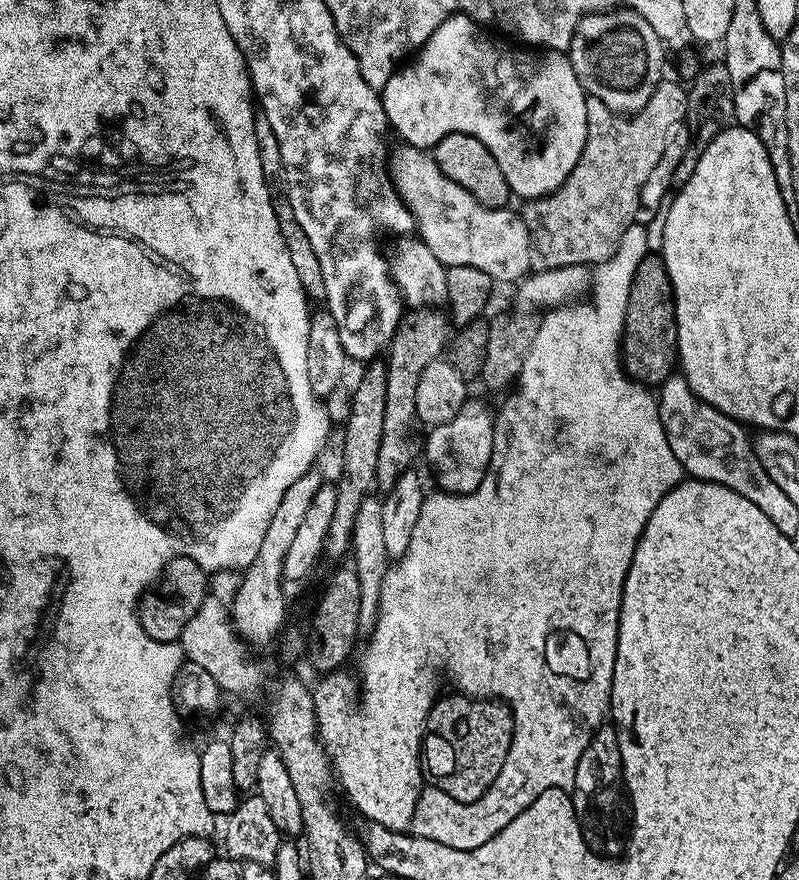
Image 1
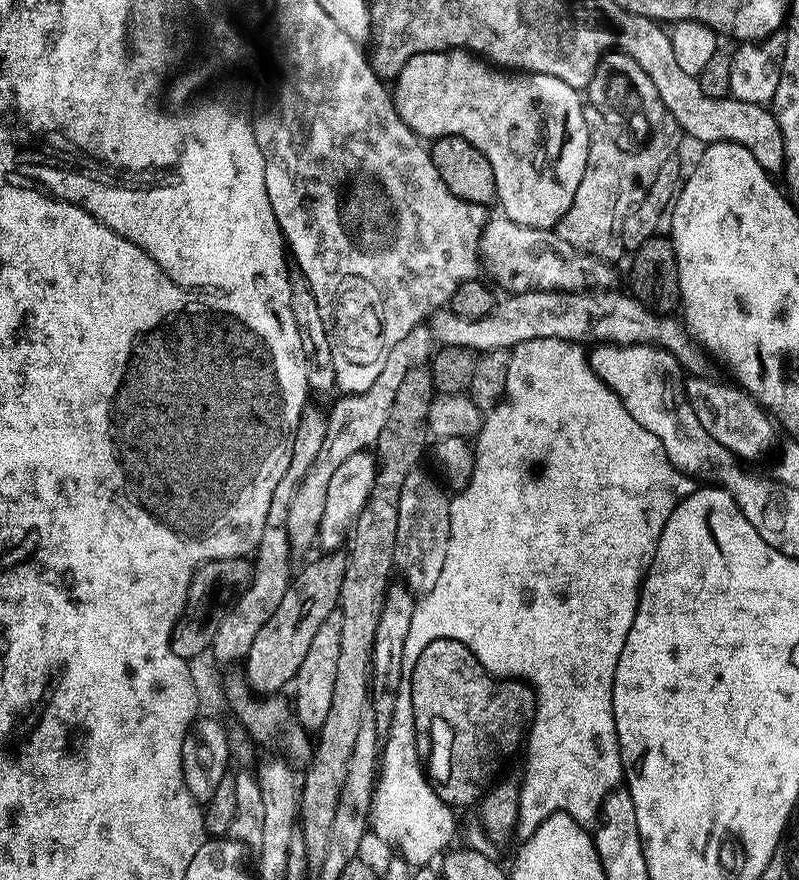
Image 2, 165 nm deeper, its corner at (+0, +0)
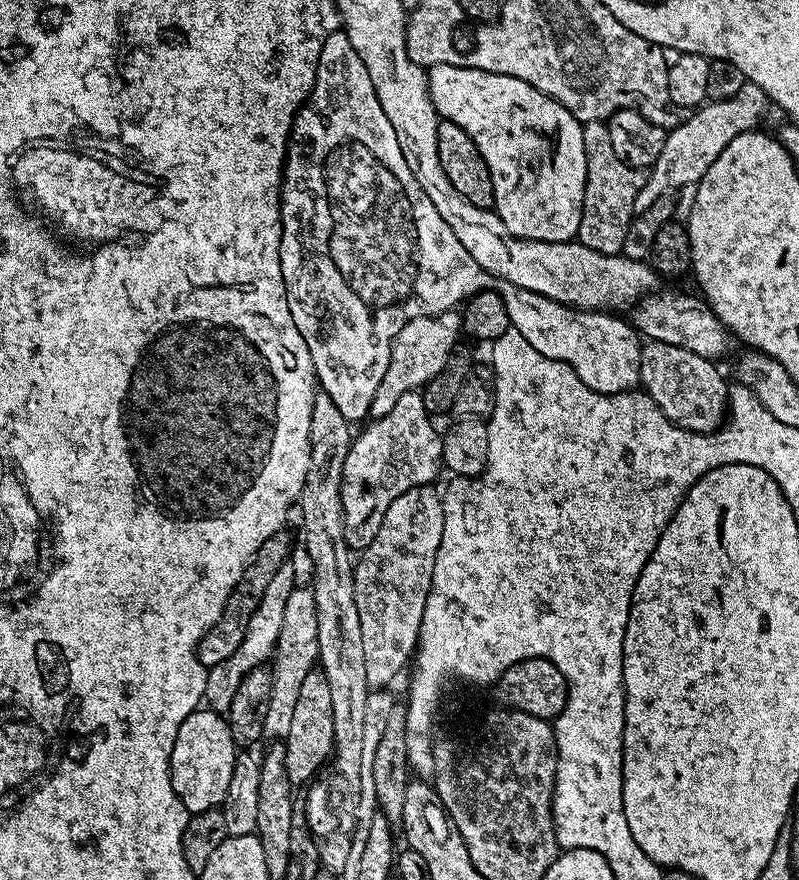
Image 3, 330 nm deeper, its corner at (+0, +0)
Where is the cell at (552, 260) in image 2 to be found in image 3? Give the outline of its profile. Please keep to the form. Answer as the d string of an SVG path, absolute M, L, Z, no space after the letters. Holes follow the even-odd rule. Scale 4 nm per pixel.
M653 290L635 305L630 312L630 323L645 341L666 342L670 346L682 346L690 354L698 354L713 362L720 362L724 352L734 345L727 326L714 314L714 310L699 295L688 292L660 292Z

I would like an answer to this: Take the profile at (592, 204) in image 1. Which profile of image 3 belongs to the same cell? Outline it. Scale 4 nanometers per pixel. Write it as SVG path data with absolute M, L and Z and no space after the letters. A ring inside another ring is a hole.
M605 121L590 122L583 125L583 130L582 142L586 150L586 190L582 202L582 222L578 226L578 243L582 246L590 246L590 250L598 250L598 254L618 256L624 251L626 230L630 226L632 217L637 213L636 199L638 190L642 190L644 185L646 172L643 168L635 168L622 162L622 158L618 158L618 154L614 154L614 146L610 146L610 134Z

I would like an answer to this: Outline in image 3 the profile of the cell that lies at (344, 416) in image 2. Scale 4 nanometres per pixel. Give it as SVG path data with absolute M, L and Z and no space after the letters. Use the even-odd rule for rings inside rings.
M459 311L440 312L436 316L423 316L414 318L398 330L390 350L390 362L386 366L386 374L382 374L382 382L378 382L378 390L372 399L373 417L385 416L394 410L398 398L402 394L423 389L425 384L446 366L446 358L458 346L456 340L462 336L462 316Z

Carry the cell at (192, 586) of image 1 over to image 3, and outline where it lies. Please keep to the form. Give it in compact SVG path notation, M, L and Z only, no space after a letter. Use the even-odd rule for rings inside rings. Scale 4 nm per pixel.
M288 530L270 534L270 538L262 542L262 546L256 552L256 559L245 568L243 578L230 594L222 618L198 642L196 657L204 668L210 669L225 661L242 645L243 639L246 638L246 626L250 622L250 616L254 614L254 610L258 610L258 602L262 602L262 594L266 594L266 586L270 586L274 574L278 574L278 570L282 570L282 566L289 563L291 556L288 555L291 552L292 536Z

